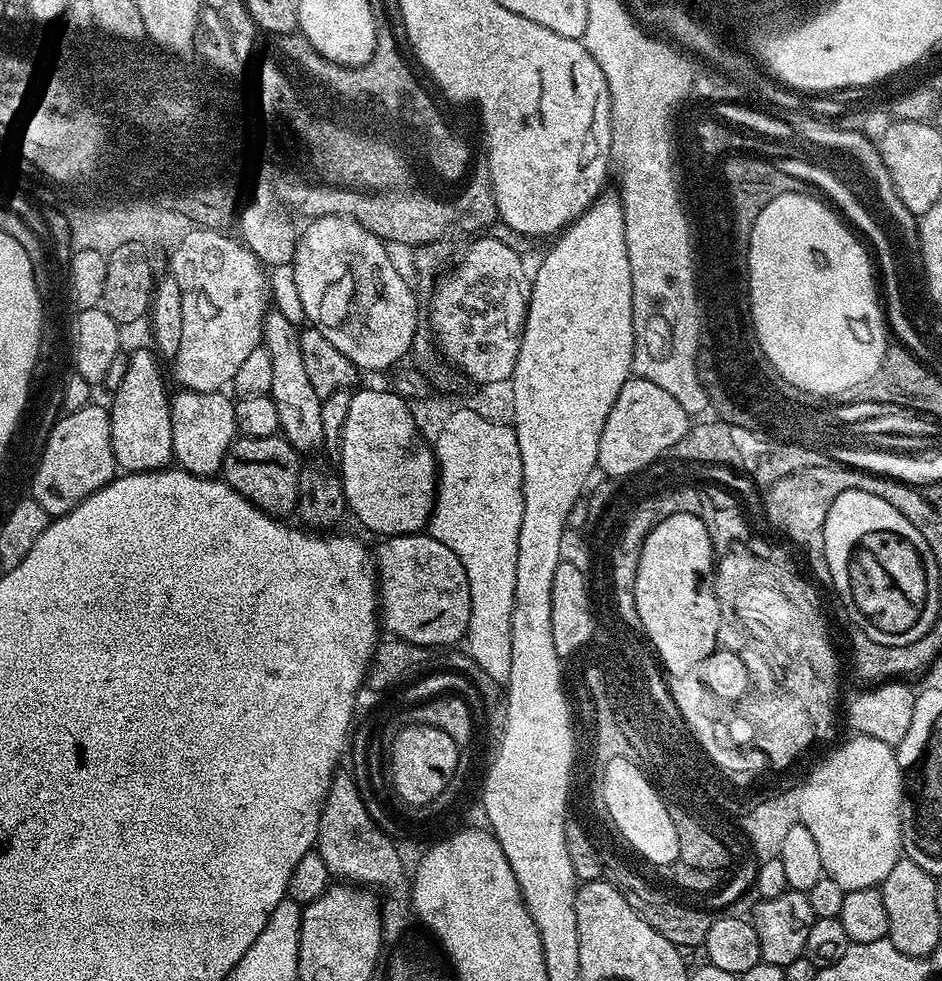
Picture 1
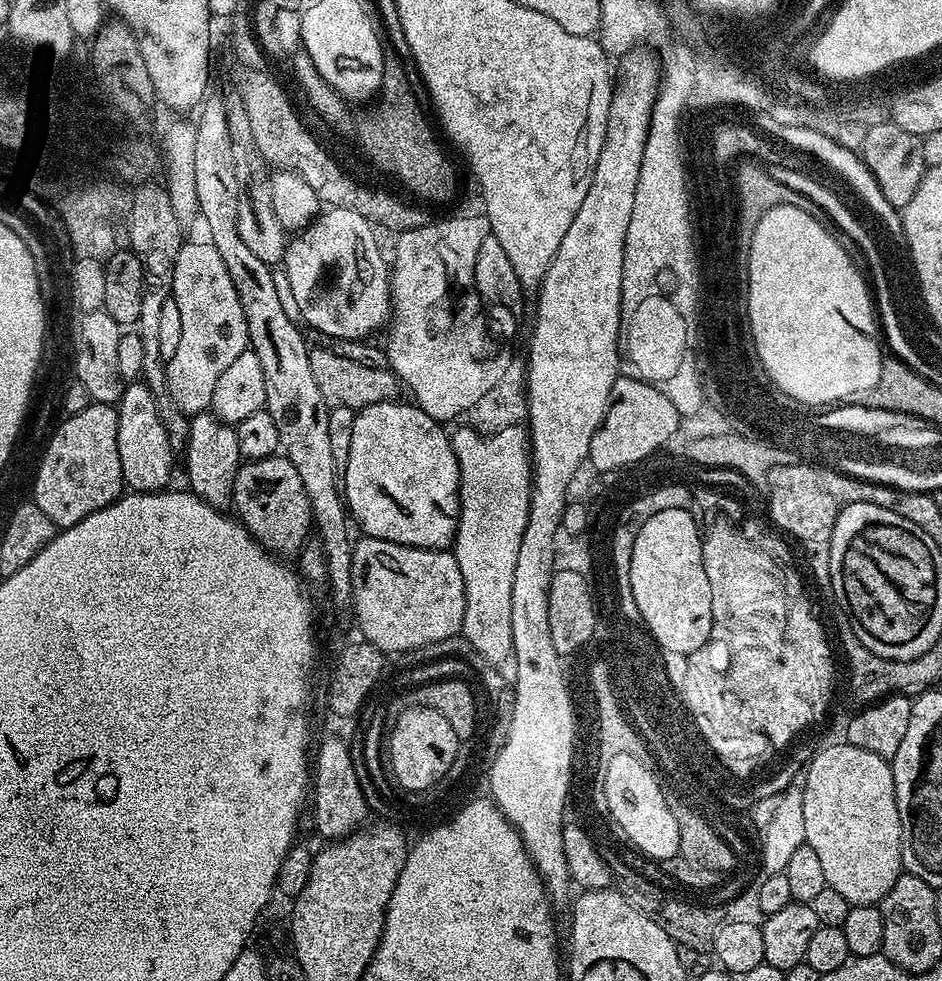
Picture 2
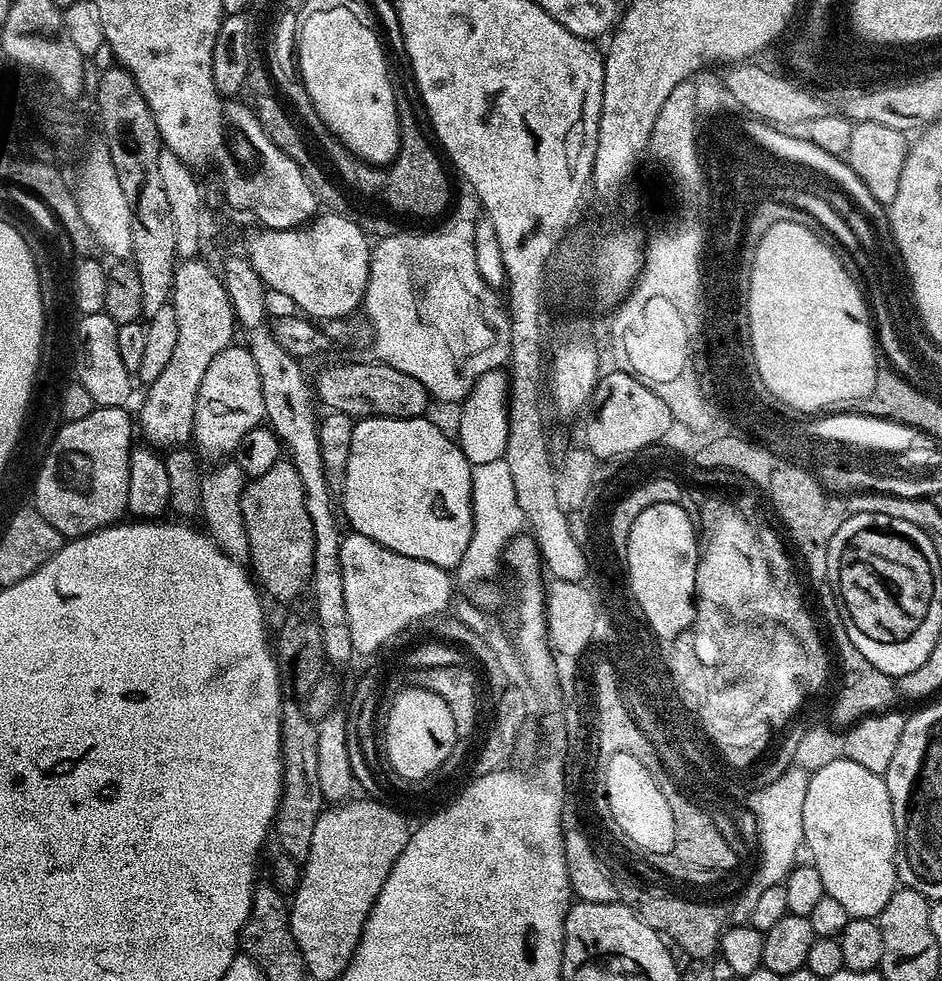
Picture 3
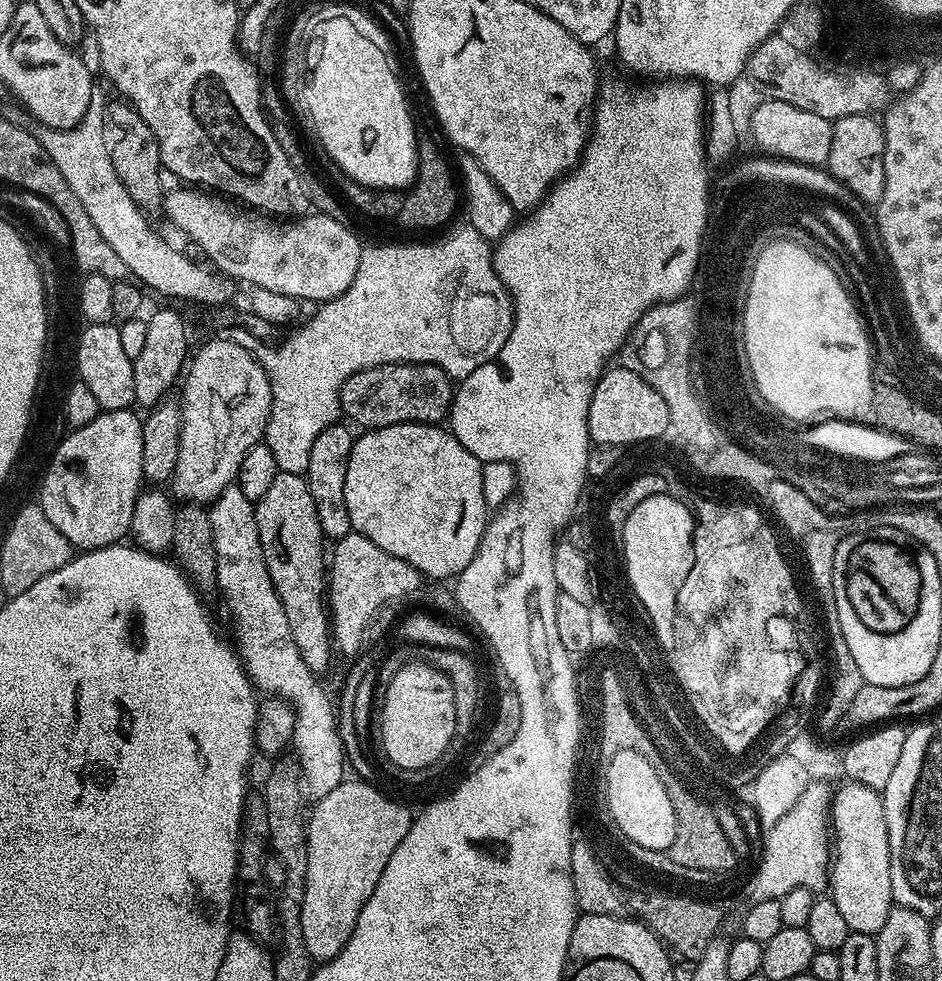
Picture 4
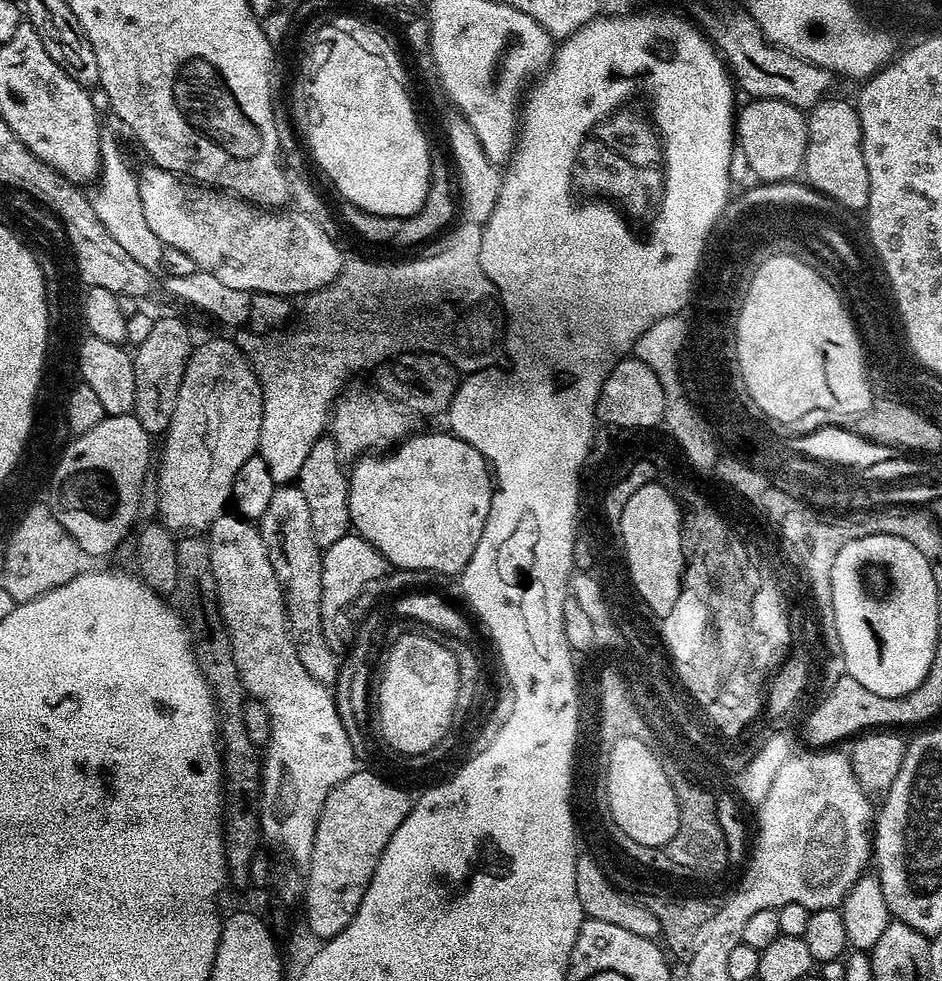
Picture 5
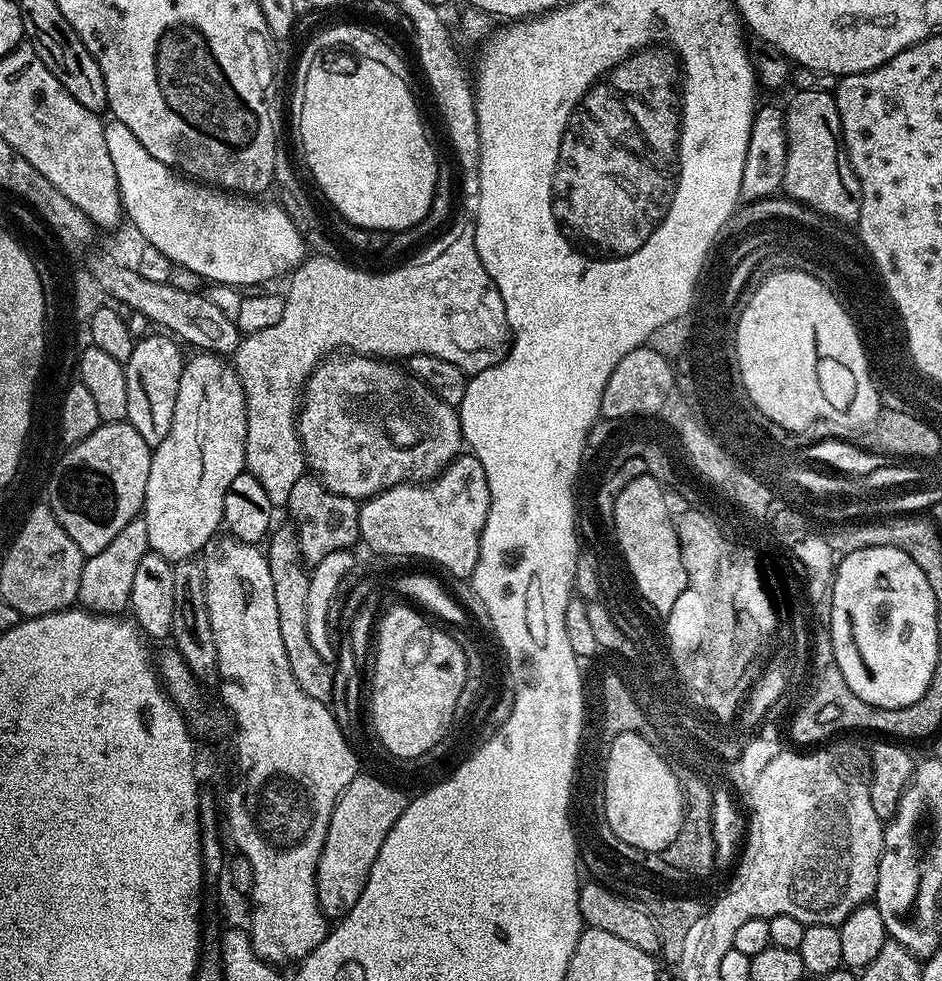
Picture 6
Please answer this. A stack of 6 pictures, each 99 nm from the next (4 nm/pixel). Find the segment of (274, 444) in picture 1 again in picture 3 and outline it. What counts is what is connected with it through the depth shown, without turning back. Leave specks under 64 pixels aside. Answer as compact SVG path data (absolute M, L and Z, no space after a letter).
M281 458L277 464L270 466L270 470L266 470L266 474L253 476L245 483L242 518L246 522L248 560L259 587L267 595L269 592L280 604L294 603L303 592L305 595L309 591L312 582L314 526L310 524L310 514L306 512L306 494L302 490L302 478L298 478L298 470L291 460Z

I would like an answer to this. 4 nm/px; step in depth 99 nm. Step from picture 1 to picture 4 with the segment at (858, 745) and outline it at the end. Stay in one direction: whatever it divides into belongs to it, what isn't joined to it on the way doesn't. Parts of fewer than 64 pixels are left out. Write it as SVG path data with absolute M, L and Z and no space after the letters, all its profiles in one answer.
M844 782L830 800L830 832L834 837L834 855L830 865L830 899L834 906L838 906L849 932L875 936L882 930L882 926L886 926L886 918L894 906L890 890L890 846L881 793L861 784Z

